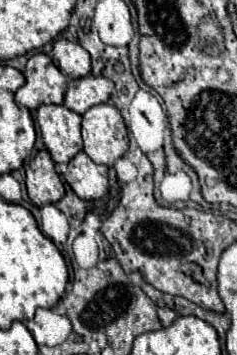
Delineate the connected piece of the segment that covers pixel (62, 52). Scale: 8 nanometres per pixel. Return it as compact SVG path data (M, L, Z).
M57 39L53 45L53 61L61 69L65 77L79 79L91 73L91 57L89 53L73 41Z

